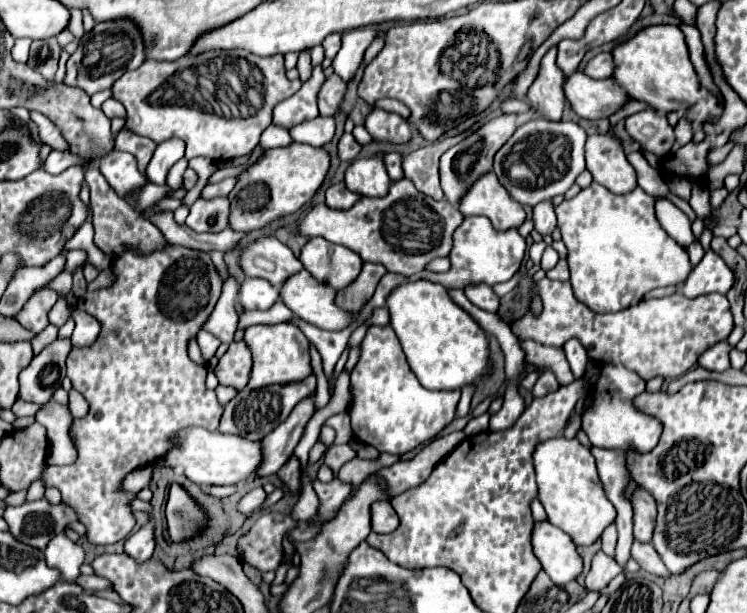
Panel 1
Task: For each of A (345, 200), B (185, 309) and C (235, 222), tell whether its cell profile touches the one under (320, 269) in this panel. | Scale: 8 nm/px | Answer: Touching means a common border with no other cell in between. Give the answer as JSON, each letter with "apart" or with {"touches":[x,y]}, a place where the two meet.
{"A":"apart","B":"apart","C":"apart"}

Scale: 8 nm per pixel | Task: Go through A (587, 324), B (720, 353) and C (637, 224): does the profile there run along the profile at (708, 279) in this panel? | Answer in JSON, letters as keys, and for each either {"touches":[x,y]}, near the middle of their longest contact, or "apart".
{"A":{"touches":[700,295]},"B":"apart","C":{"touches":[688,276]}}

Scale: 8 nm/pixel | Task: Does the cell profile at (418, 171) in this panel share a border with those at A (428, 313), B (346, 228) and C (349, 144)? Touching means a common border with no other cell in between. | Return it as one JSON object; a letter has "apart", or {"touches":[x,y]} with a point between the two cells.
{"A":"apart","B":{"touches":[420,190]},"C":"apart"}

